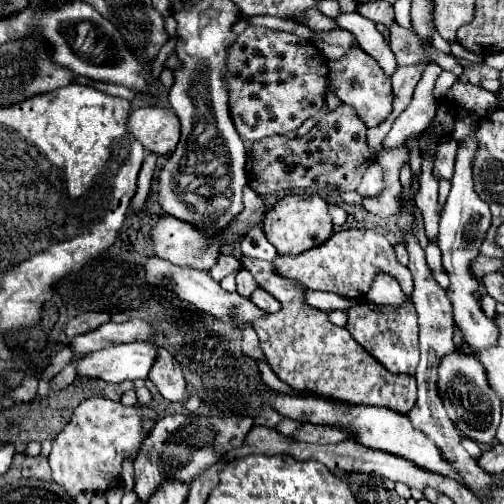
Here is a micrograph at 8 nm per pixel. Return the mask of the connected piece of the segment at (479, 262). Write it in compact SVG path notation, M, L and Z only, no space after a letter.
M476 258L476 266L472 266L472 270L476 270L476 276L482 278L488 272L500 272L500 258Z

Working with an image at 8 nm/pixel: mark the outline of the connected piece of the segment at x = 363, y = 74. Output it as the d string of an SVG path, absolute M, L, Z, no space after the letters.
M354 50L352 54L342 56L342 60L330 60L330 78L334 78L336 94L344 104L350 104L356 108L360 116L364 116L364 122L368 126L378 126L388 118L392 112L392 86L390 80L384 76L378 62L366 54L364 50Z

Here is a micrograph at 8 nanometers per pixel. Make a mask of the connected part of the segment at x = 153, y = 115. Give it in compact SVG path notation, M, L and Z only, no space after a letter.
M142 106L128 118L128 132L150 152L170 154L180 140L180 120L168 108Z

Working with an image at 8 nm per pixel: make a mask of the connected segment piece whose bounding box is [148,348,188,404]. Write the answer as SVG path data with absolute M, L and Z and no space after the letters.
M160 348L160 358L156 358L156 366L152 368L152 374L148 378L154 382L154 386L164 398L178 404L188 398L188 392L186 392L188 384L186 384L182 366L168 350Z

